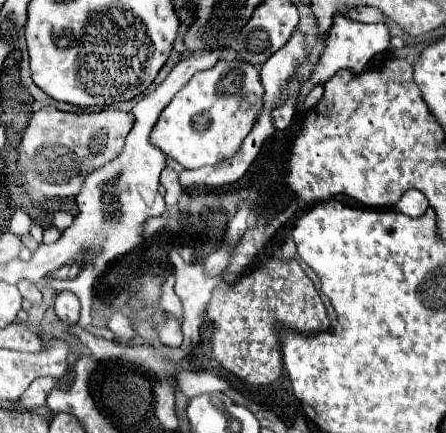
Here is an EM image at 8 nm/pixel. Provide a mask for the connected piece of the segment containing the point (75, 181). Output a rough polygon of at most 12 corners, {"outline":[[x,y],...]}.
{"outline":[[44,107],[22,135],[26,183],[74,197],[134,127],[120,109]]}

